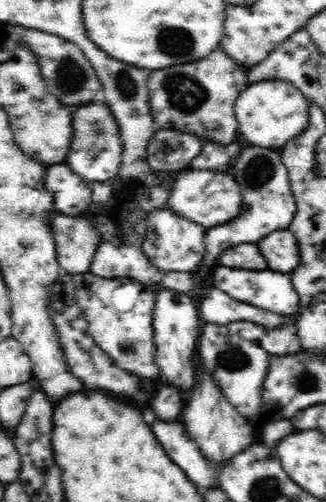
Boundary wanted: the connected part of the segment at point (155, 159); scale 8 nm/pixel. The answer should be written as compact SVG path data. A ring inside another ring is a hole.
M158 129L147 150L148 164L156 171L181 171L201 152L203 141L175 129Z

